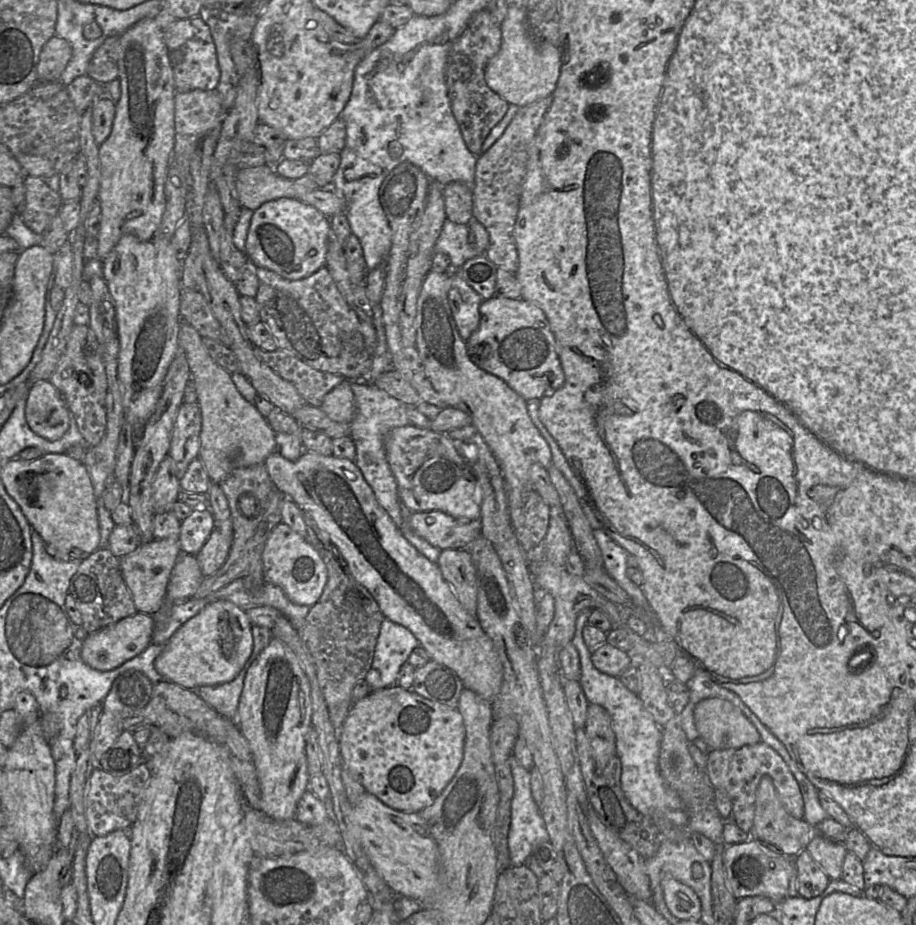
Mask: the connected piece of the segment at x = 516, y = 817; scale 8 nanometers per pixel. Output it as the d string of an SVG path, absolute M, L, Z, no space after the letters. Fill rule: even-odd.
M511 754L509 757L511 773L514 782L514 794L511 802L511 823L508 834L508 849L511 867L526 865L539 879L544 875L543 870L533 859L531 851L533 847L542 842L549 841L545 822L543 820L540 807L535 803L530 786L530 772L522 767L518 759Z

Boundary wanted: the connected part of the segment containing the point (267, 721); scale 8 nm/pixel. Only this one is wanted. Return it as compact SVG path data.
M272 637L246 673L236 724L253 756L260 785L261 811L273 819L294 819L297 803L308 790L310 776L305 746L311 715L308 678L294 653Z

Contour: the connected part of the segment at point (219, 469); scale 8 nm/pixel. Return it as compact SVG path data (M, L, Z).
M180 315L180 331L179 331L179 350L182 350L186 355L189 368L190 368L191 380L194 384L194 387L198 396L198 404L200 406L201 414L202 414L202 429L200 434L200 449L199 449L198 458L203 462L206 468L206 471L208 473L208 476L210 478L210 481L215 483L223 482L236 467L249 467L249 466L254 466L258 464L264 464L266 458L275 451L276 433L270 427L266 419L257 410L254 404L247 401L237 390L234 382L232 381L232 374L229 373L224 368L222 368L211 358L211 356L209 355L204 345L203 337L191 324L189 324L187 321L183 321L183 318L181 317L181 315Z

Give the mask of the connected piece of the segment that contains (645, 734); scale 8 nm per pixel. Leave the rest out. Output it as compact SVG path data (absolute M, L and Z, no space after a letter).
M586 608L578 614L571 643L579 654L581 667L579 682L587 701L589 704L603 707L611 716L616 738L616 755L622 766L621 789L630 805L649 819L685 827L689 820L689 811L682 798L666 784L658 768L662 728L644 708L638 695L628 690L618 677L600 672L591 661L592 650L586 646L582 634L591 611L591 608Z

